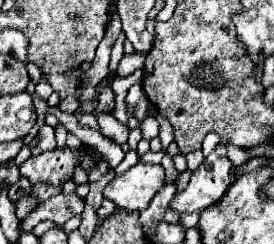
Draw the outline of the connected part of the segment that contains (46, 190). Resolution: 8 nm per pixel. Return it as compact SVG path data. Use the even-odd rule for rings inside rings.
M36 183L36 185L32 187L32 195L38 197L40 201L50 199L52 195L58 195L60 191L62 191L62 185L60 185L60 187L52 187L52 185L48 185L48 183Z

